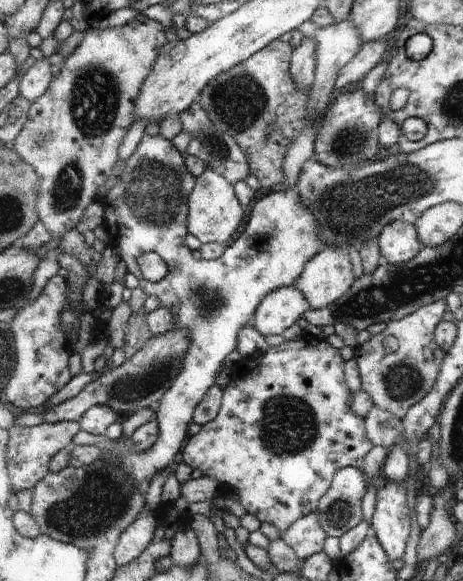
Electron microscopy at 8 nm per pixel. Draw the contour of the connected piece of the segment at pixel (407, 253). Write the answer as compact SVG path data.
M394 221L387 224L375 240L385 263L395 265L415 258L423 246L417 241L414 227Z

